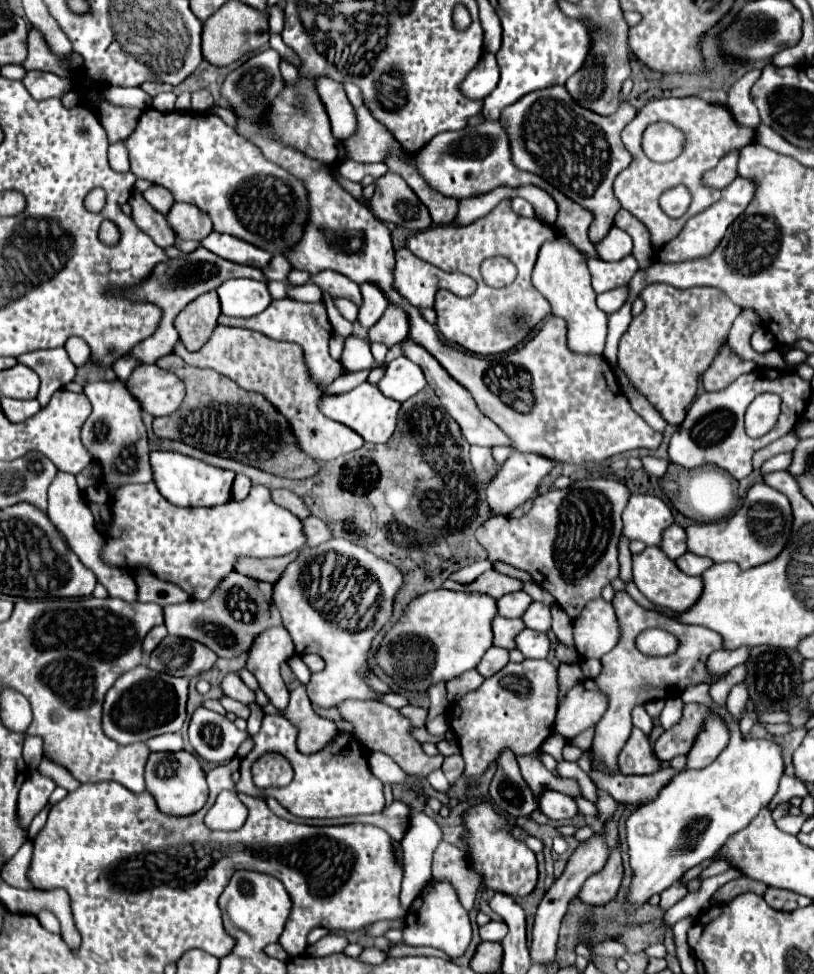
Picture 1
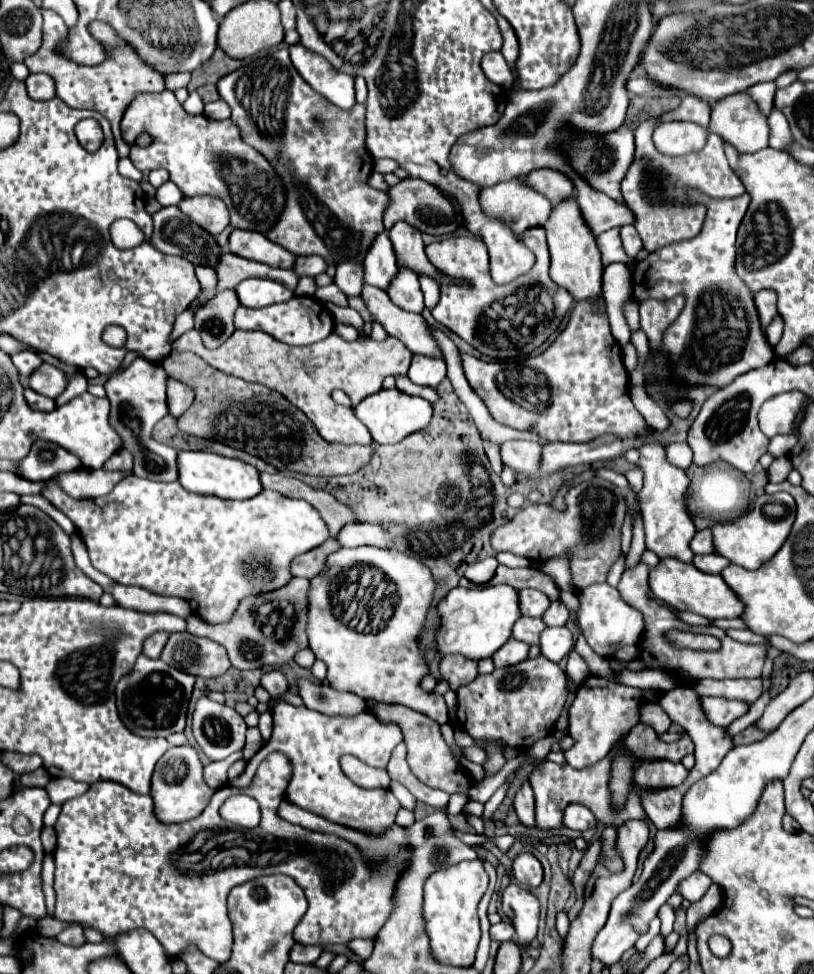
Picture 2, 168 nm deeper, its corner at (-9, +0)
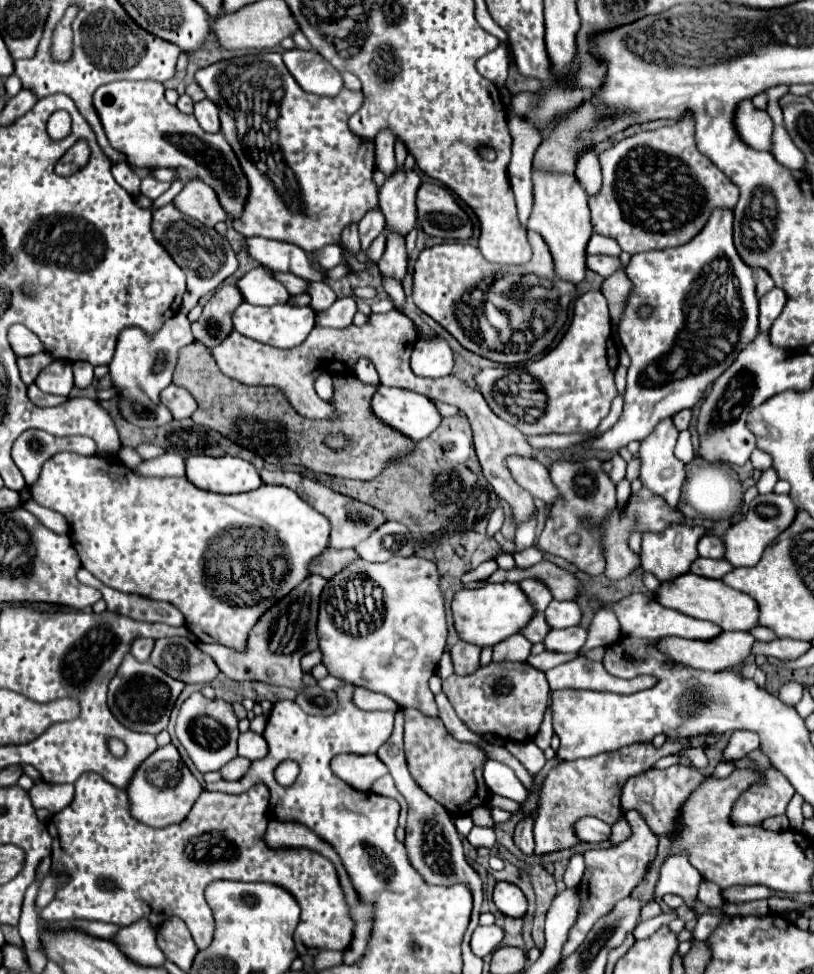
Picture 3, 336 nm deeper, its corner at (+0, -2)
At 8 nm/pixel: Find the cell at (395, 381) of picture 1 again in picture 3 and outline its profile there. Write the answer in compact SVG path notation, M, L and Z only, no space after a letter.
M442 336L418 340L412 352L412 370L418 376L440 378L448 376L454 368L454 352Z

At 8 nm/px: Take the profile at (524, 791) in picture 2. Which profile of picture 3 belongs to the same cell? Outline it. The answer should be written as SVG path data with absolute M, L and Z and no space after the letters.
M526 816L526 818L516 826L516 832L514 832L514 844L516 844L526 856L532 856L532 854L534 854L532 824L534 824L534 820L532 820L530 816Z

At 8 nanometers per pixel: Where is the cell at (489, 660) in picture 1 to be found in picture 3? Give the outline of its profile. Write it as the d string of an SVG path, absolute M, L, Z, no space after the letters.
M514 634L494 646L492 660L494 662L504 662L504 660L524 662L530 656L530 648L532 648L530 640L526 640L522 634Z

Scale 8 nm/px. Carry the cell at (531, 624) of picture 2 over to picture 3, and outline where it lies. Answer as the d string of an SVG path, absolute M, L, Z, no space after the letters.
M536 612L536 614L534 614L534 620L530 620L528 626L522 630L522 634L524 634L532 644L542 642L542 640L546 638L546 632L550 632L550 626L546 624L544 612Z

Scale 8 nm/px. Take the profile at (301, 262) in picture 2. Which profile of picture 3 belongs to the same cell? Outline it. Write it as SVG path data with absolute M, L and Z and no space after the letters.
M330 244L318 252L318 260L322 268L330 270L342 262L342 248L338 244Z

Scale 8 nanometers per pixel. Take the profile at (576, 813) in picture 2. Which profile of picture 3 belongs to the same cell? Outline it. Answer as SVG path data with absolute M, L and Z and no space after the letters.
M584 818L584 820L578 820L578 824L576 824L576 834L582 840L594 842L594 844L610 840L610 832L612 832L610 824L602 822L598 818Z

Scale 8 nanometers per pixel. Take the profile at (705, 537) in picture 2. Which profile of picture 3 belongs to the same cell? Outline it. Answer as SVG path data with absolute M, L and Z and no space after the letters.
M702 536L698 552L704 558L724 558L724 540L720 536Z

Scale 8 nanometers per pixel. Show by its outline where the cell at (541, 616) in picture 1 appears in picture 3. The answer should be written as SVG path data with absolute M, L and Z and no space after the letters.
M552 600L546 608L546 620L552 628L570 628L578 626L582 620L582 610L576 602L560 602Z

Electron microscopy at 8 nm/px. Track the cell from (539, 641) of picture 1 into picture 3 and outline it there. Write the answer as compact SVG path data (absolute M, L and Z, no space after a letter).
M582 626L552 630L548 632L544 644L546 644L546 650L552 650L552 652L578 652L584 646L586 636L588 636L588 630Z

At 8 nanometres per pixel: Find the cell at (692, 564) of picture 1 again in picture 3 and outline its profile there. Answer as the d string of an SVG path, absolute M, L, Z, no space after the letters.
M698 558L692 564L692 572L698 574L698 576L704 576L704 578L724 578L732 570L734 570L734 566L728 560L724 560L724 558L720 558L720 560Z

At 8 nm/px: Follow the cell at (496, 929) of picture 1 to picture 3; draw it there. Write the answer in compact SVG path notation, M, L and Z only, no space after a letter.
M492 924L492 926L478 926L472 934L470 948L478 958L484 958L486 954L492 954L502 942L502 930Z

